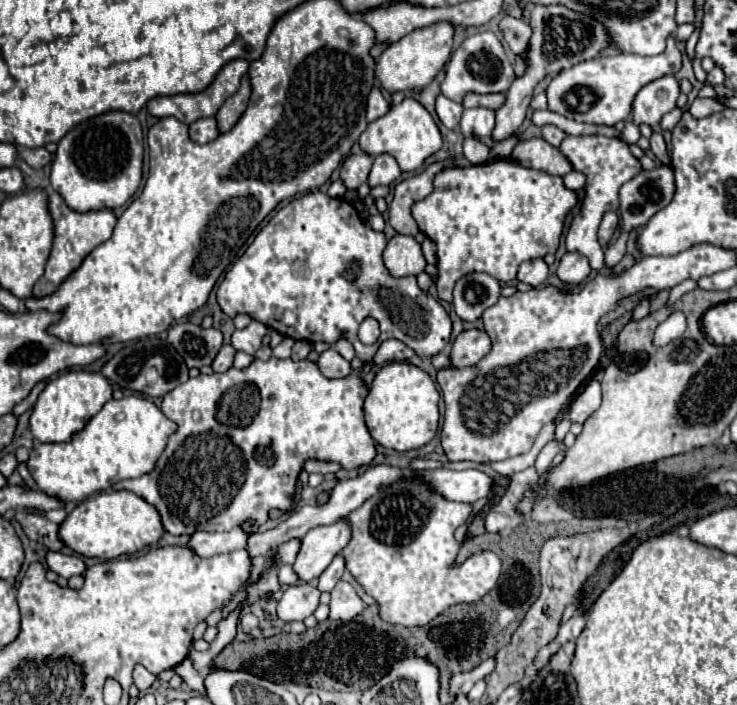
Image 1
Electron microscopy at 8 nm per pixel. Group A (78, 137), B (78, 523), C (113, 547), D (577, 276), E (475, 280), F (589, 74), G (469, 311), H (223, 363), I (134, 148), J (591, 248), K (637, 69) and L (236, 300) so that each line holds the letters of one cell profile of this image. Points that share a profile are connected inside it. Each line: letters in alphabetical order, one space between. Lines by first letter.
A I
B C
D
E G
F K
H
J
L

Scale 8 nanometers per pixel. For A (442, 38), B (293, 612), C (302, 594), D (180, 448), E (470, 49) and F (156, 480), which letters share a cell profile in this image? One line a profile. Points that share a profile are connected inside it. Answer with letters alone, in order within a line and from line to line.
A
B C
D F
E

